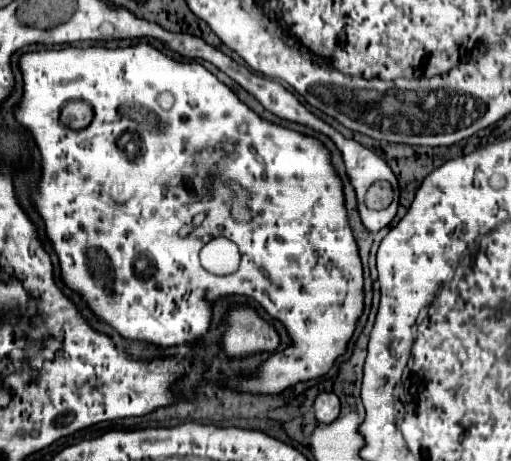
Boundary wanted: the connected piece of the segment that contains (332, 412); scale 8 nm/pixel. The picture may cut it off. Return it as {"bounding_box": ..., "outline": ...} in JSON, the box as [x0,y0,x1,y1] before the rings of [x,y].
{"bounding_box":[315,392,339,424],"outline":[[[321,392],[315,398],[315,418],[317,422],[331,424],[339,416],[339,398],[333,392]]]}

